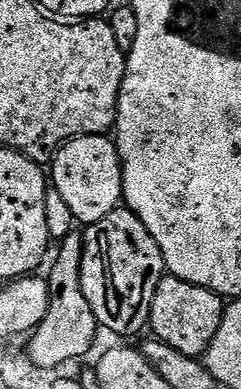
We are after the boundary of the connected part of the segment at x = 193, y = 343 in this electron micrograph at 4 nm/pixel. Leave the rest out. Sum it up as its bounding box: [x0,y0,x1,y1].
[149,274,224,359]

